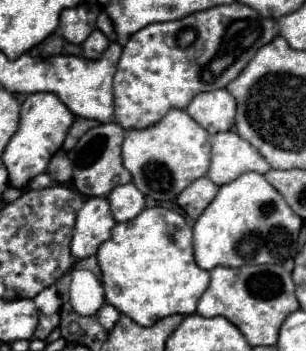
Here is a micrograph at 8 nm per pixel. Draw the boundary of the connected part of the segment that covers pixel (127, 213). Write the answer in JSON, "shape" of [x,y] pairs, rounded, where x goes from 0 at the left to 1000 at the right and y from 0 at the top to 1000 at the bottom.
{"shape":[[[435,521],[382,527],[350,567],[376,630],[422,630],[474,595],[474,561]]]}

